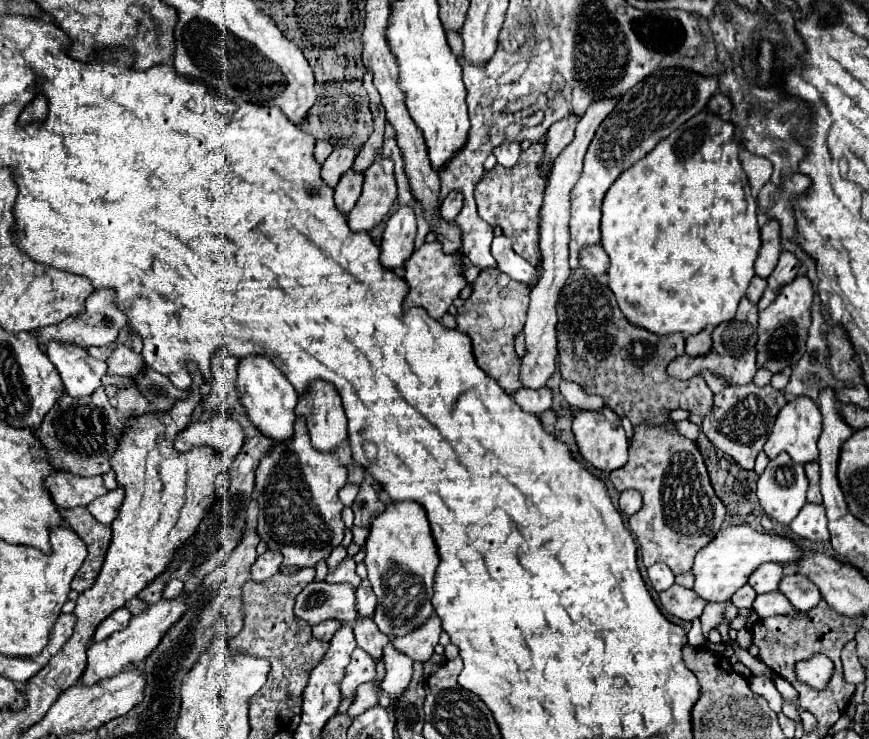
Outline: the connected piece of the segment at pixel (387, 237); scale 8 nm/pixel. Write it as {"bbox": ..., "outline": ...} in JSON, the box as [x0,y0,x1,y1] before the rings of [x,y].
{"bbox":[380,206,416,270],"outline":[[[400,206],[386,222],[380,242],[380,264],[388,270],[400,270],[414,252],[416,216],[408,206]]]}

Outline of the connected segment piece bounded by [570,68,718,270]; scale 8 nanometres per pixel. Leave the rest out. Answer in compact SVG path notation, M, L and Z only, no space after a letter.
M668 68L648 76L618 100L614 110L596 130L596 136L592 138L584 156L584 172L572 190L570 266L574 270L578 268L580 248L600 242L600 204L614 180L648 152L652 152L660 140L668 138L668 134L704 110L710 96L716 92L716 86L718 80L712 76L704 78L694 72Z

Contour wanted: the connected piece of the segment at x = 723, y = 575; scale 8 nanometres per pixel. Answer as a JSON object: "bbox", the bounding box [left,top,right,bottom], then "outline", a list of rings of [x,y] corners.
{"bbox":[692,526,804,602],"outline":[[[728,526],[722,528],[714,540],[704,546],[692,564],[694,574],[694,586],[692,590],[700,594],[706,602],[726,602],[732,598],[732,594],[742,588],[748,580],[748,576],[764,562],[778,562],[778,564],[792,564],[796,558],[800,558],[804,550],[792,542],[790,538],[780,538],[774,534],[760,534],[748,526]]]}

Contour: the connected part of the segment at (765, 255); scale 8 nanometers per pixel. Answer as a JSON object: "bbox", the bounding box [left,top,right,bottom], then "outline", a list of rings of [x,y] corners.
{"bbox":[754,222,782,278],"outline":[[[768,222],[762,228],[762,248],[760,248],[760,254],[754,262],[756,276],[768,278],[772,268],[778,262],[780,252],[782,252],[782,248],[780,248],[780,226],[776,222]]]}

